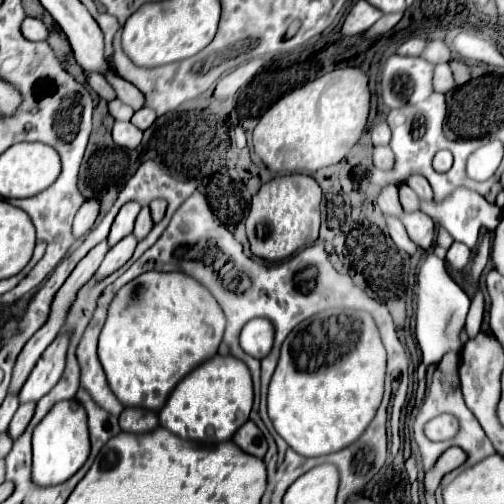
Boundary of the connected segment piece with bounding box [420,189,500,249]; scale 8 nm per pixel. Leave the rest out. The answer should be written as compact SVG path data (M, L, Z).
M458 189L456 197L450 197L450 199L440 201L440 203L422 201L420 209L426 215L430 215L436 225L446 227L456 241L468 245L470 249L474 249L478 245L481 227L488 229L488 231L494 231L498 221L500 221L500 209L492 203L486 203L486 199L480 193L470 191L470 189Z

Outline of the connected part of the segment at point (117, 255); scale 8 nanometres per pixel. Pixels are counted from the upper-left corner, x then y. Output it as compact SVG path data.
M132 235L124 237L120 243L116 243L116 245L106 253L104 261L100 263L98 271L94 273L94 279L100 281L100 279L112 275L114 271L118 271L118 269L132 257L132 253L134 253L134 249L136 249L136 243L138 243L138 241L134 241Z

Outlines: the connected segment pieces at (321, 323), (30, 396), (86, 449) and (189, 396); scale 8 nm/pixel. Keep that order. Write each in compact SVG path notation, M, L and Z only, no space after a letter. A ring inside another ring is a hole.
M366 311L318 313L292 329L282 343L282 353L268 391L268 415L284 441L304 457L318 457L352 445L374 419L384 395L386 351L378 327Z
M60 333L42 353L38 363L34 365L30 377L26 379L26 385L20 391L20 403L26 401L38 401L42 399L62 377L64 371L64 359L68 349L70 333Z
M58 401L50 413L36 425L32 437L34 449L34 465L32 465L32 479L38 485L58 485L70 479L88 459L90 455L90 435L86 423L86 411L76 401Z
M214 355L188 373L174 389L162 411L158 413L160 425L182 439L218 443L228 441L248 421L254 403L252 375L244 361L232 355Z

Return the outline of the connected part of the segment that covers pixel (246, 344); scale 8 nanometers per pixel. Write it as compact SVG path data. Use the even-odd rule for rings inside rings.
M252 319L250 323L244 325L242 333L240 333L240 347L256 357L256 359L264 359L274 343L274 327L268 319Z

